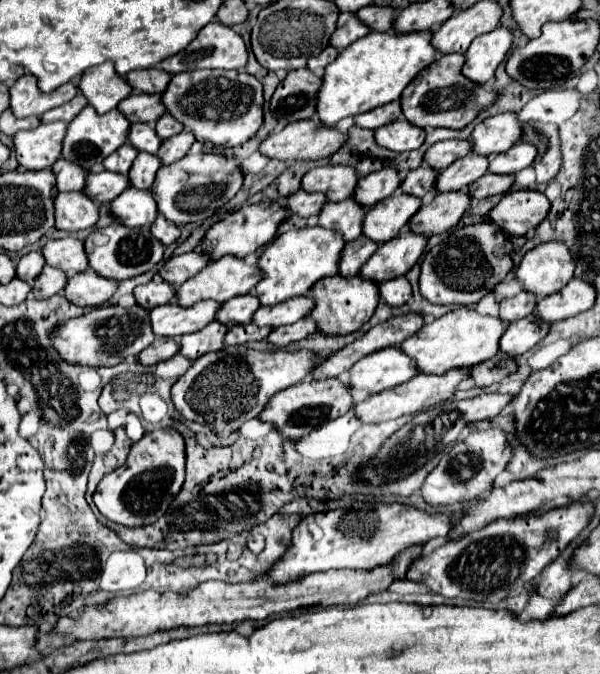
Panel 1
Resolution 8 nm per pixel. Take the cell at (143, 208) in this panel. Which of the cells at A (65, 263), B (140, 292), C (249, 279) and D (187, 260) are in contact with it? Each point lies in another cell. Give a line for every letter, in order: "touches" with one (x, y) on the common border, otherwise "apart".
A: apart
B: apart
C: apart
D: apart

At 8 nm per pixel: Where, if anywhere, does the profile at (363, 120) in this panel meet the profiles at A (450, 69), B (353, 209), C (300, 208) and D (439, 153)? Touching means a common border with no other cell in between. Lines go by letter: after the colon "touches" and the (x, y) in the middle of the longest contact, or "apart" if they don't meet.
A: touches (401, 108)
B: apart
C: apart
D: apart

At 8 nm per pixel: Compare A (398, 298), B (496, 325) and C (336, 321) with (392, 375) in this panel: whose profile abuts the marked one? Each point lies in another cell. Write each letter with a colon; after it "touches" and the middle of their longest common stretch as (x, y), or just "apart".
A: apart
B: touches (410, 358)
C: apart

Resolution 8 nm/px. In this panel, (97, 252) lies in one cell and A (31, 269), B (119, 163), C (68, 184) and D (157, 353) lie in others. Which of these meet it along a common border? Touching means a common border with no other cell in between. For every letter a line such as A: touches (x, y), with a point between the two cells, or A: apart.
A: apart
B: apart
C: apart
D: apart

